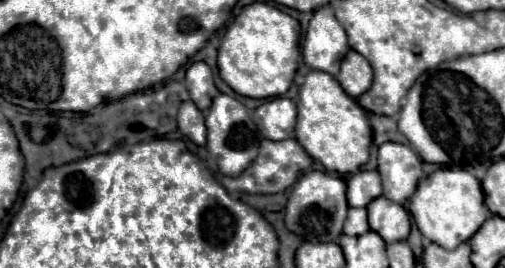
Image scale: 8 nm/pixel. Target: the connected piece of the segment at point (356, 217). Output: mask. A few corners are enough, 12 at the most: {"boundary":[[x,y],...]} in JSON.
{"boundary":[[350,207],[344,233],[366,233],[366,209]]}

